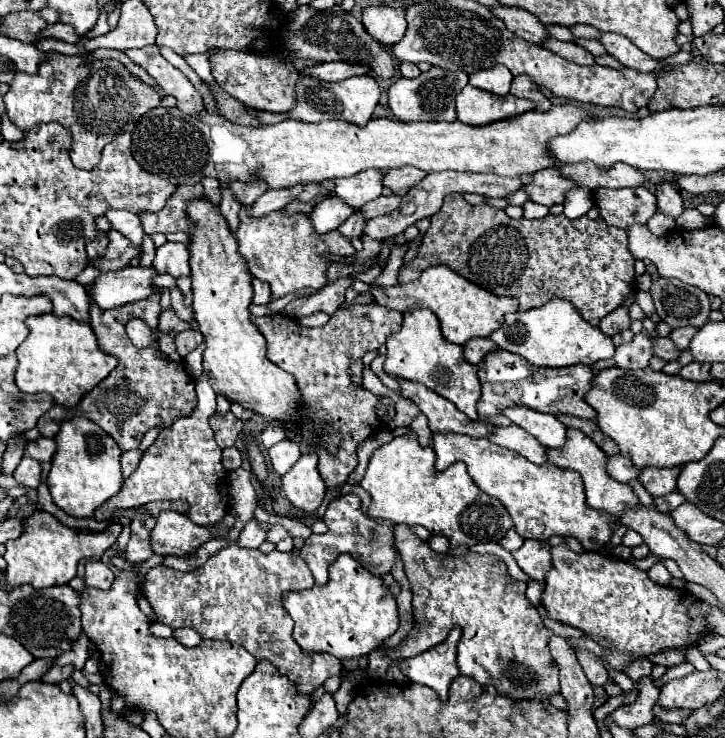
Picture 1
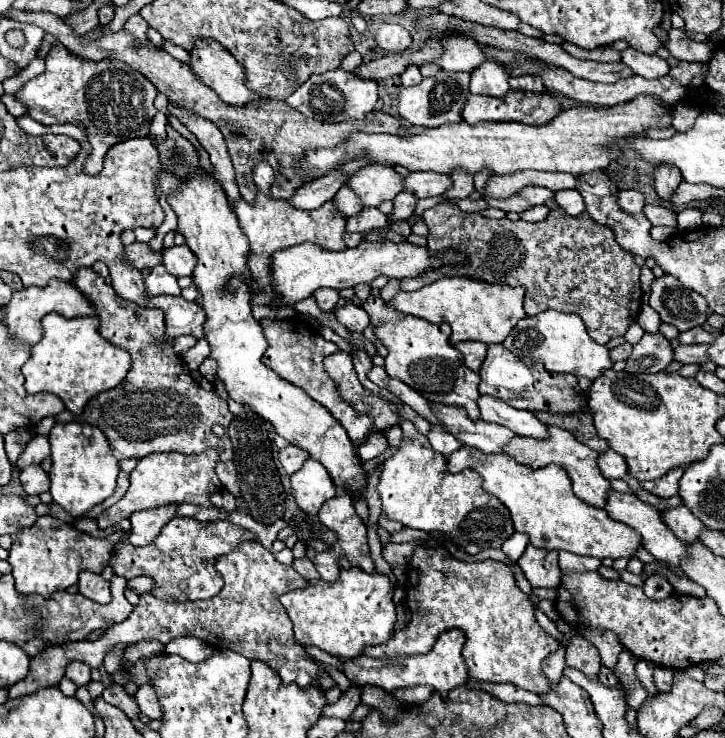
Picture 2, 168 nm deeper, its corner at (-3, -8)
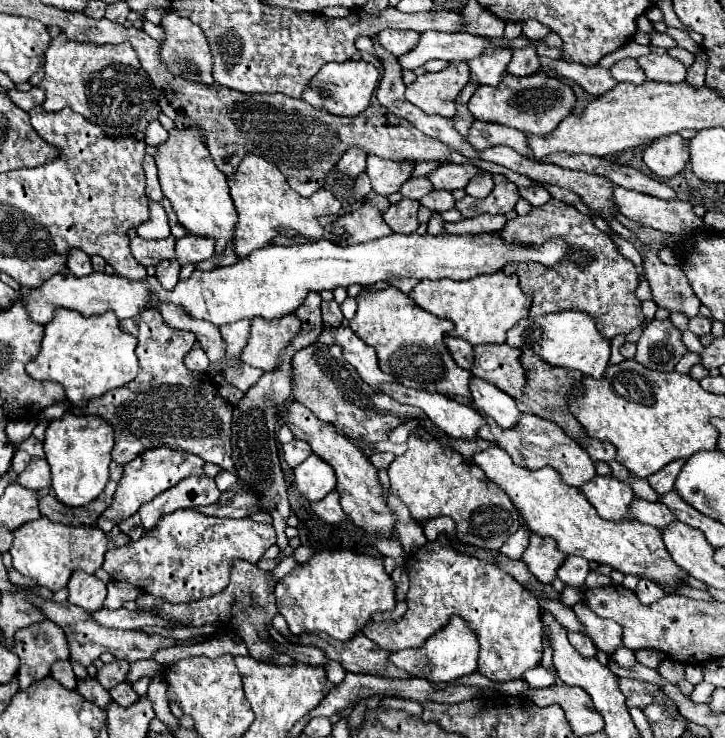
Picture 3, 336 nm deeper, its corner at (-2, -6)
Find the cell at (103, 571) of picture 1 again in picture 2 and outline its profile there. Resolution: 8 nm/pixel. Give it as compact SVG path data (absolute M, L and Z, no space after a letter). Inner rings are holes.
M83 570L79 574L79 592L87 598L91 598L93 602L99 604L107 604L111 602L111 592L109 592L109 580L105 580L101 574L93 574L89 570Z

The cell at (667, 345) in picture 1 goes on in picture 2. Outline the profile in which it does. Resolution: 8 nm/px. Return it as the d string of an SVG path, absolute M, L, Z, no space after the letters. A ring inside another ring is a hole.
M695 344L695 346L677 346L673 360L681 364L701 364L707 362L707 346Z

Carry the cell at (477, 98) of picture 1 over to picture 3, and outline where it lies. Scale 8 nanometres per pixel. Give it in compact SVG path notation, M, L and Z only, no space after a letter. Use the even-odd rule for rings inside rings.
M542 70L538 74L530 74L526 78L514 78L512 74L504 74L502 82L496 86L478 86L474 96L468 102L470 112L476 120L504 124L510 128L516 128L526 134L534 136L546 136L556 130L556 126L574 114L576 96L568 82L562 82L562 78L550 76Z

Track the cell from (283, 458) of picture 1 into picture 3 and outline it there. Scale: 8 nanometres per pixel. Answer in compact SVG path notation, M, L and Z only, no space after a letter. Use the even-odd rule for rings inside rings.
M294 438L292 442L284 444L284 460L288 462L290 468L296 468L302 460L306 460L312 454L312 448L308 446L308 442Z

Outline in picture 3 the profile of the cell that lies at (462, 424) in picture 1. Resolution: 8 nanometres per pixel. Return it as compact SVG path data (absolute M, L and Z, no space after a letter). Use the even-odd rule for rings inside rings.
M338 326L338 328L322 328L322 334L318 336L318 342L330 346L330 344L338 344L344 352L344 358L356 368L356 372L360 374L360 378L370 384L372 388L378 388L378 384L384 382L394 382L394 378L390 374L384 374L378 368L378 358L372 346L364 344L350 328Z

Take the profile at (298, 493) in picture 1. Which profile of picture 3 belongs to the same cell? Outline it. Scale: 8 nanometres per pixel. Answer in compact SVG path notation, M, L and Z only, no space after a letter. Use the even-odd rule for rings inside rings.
M316 454L308 456L300 466L294 468L296 486L308 502L322 500L336 488L336 474L328 462Z

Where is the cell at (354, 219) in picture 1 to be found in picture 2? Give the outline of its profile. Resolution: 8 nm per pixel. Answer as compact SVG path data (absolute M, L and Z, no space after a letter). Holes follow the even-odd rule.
M363 208L357 216L347 220L347 232L367 232L373 228L383 228L387 224L387 216L377 208Z

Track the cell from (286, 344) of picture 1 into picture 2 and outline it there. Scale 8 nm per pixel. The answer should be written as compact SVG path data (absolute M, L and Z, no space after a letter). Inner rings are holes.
M261 320L265 338L267 338L267 352L263 356L263 364L269 366L273 372L277 372L281 378L289 380L295 386L301 386L313 400L317 400L319 404L323 404L325 408L331 408L331 414L341 422L341 426L347 430L349 440L353 444L363 444L367 434L371 432L373 424L371 418L367 414L355 412L353 404L343 402L343 398L339 396L333 380L327 376L325 368L323 368L323 360L335 352L339 352L337 344L327 342L319 330L311 328L303 328L299 322L291 322L291 320Z

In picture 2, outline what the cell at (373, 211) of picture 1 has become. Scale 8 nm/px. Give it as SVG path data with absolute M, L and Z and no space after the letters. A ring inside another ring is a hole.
M403 190L403 192L399 192L399 194L395 196L393 202L395 202L393 212L391 212L387 218L389 218L389 222L401 222L401 220L407 220L407 218L413 214L413 208L415 208L415 204L417 204L417 198L415 198L411 192Z

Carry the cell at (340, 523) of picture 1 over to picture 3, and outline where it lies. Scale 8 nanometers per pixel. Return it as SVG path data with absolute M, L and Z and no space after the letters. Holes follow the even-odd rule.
M330 492L326 498L314 502L312 510L328 524L340 524L346 518L344 510L340 508L340 496L336 492Z

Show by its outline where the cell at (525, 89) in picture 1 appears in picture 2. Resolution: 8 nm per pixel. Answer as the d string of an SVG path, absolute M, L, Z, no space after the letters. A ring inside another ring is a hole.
M519 76L519 78L511 78L511 88L513 90L521 90L521 92L543 92L543 82L539 80L539 76Z

